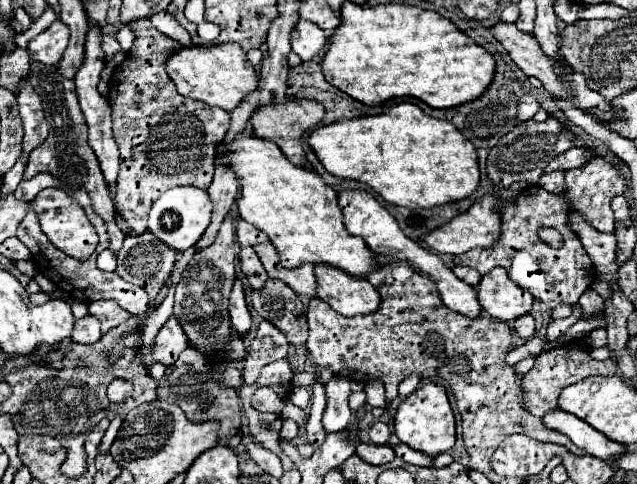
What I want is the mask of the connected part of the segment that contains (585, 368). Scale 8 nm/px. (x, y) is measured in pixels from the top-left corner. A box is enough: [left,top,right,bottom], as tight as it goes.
[523,341,617,415]

